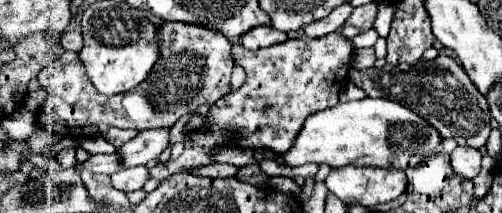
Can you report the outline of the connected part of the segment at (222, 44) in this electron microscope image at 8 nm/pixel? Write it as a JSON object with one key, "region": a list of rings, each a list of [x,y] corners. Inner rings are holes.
{"region":[[[163,22],[157,26],[157,42],[159,60],[149,76],[137,88],[111,98],[99,94],[91,82],[87,82],[75,52],[61,54],[55,64],[47,66],[37,76],[41,86],[49,90],[49,98],[37,114],[39,126],[55,134],[71,134],[73,138],[103,134],[109,126],[127,126],[139,132],[171,128],[179,118],[197,112],[201,104],[213,104],[231,92],[231,42],[223,38],[223,34],[195,24]],[[147,94],[151,94],[151,100]]]}

